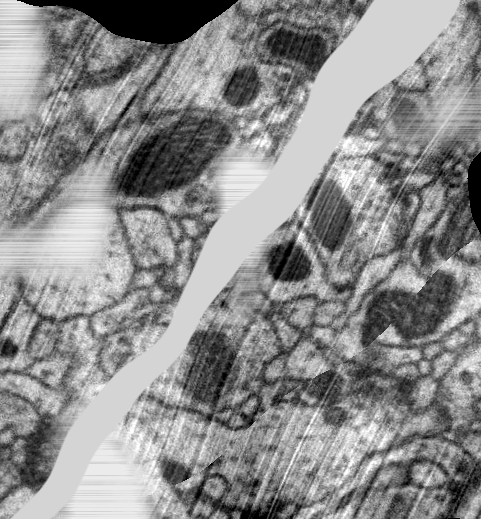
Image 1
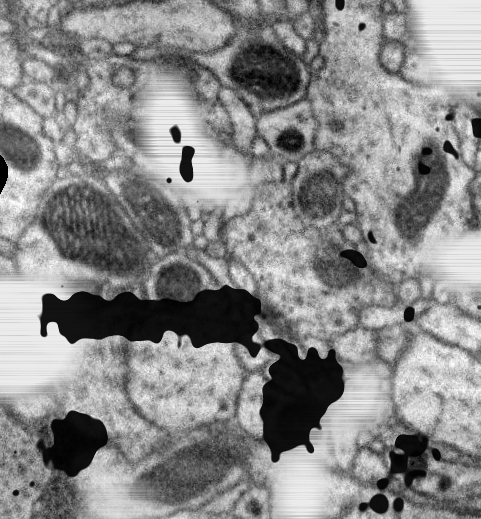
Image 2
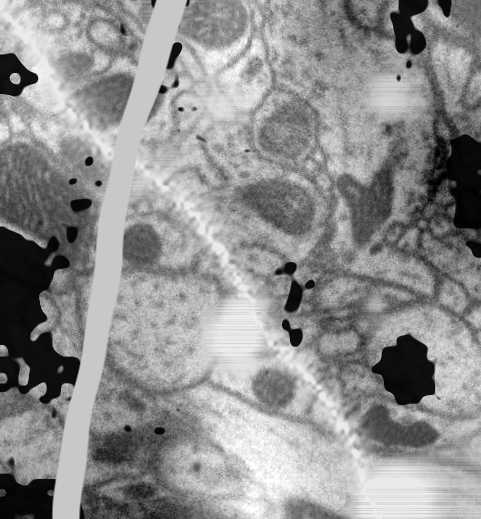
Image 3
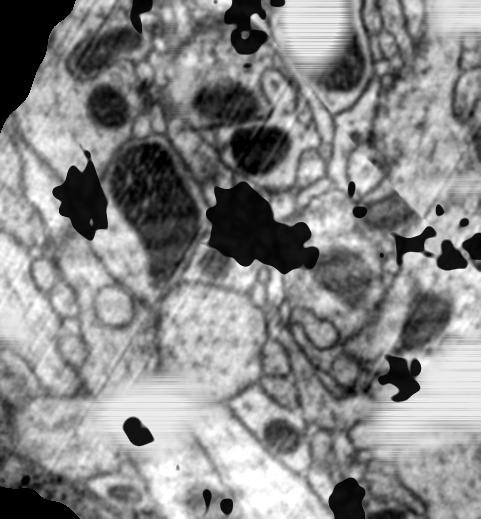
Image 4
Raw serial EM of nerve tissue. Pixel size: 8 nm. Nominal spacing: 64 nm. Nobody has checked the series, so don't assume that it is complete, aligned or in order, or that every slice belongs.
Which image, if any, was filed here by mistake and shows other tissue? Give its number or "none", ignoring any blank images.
none

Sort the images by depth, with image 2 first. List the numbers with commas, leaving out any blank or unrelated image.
2, 3, 4, 1

